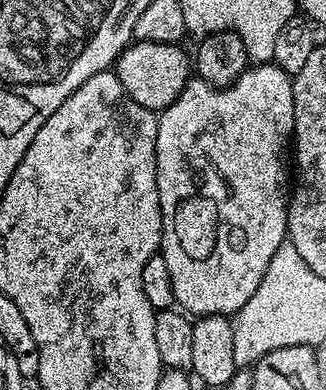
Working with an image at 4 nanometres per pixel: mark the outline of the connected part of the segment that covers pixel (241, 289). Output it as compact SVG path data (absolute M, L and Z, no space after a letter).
M262 62L257 66L247 67L240 79L236 83L230 85L229 88L214 88L211 84L206 84L203 80L195 79L189 85L188 97L190 96L190 104L185 102L179 103L176 108L178 116L170 116L174 114L166 114L161 117L158 137L156 138L156 154L158 155L158 193L160 194L160 210L162 211L162 247L160 255L168 264L168 274L171 275L172 290L174 291L174 303L183 313L189 314L194 318L204 316L225 316L233 317L244 306L244 302L248 302L248 298L252 298L252 294L256 294L256 286L260 286L260 282L264 278L264 270L268 270L268 262L272 262L272 254L276 254L278 247L287 239L286 230L286 209L290 207L292 199L292 172L286 169L286 155L291 155L292 141L294 138L294 86L291 77L286 77L286 72L282 68L277 68L277 63Z

